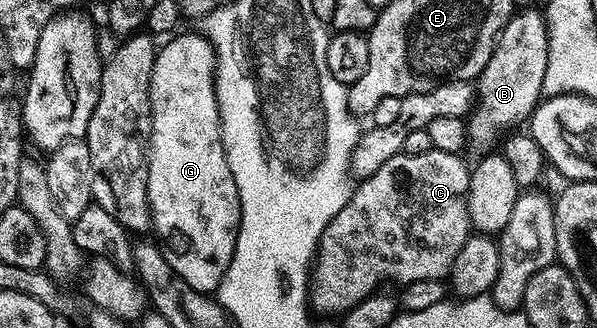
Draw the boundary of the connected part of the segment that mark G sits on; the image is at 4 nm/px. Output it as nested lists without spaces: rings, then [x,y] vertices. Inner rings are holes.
[[[176,34],[167,42],[159,45],[154,74],[150,82],[150,102],[152,103],[152,137],[148,143],[148,201],[152,211],[152,226],[155,239],[163,252],[166,262],[173,267],[175,274],[185,280],[196,292],[212,294],[217,291],[232,261],[236,235],[240,229],[242,209],[238,198],[238,186],[234,186],[234,178],[230,174],[230,166],[226,162],[224,143],[220,141],[220,107],[216,101],[216,51],[212,49],[211,42],[202,34],[196,36],[180,36]]]

